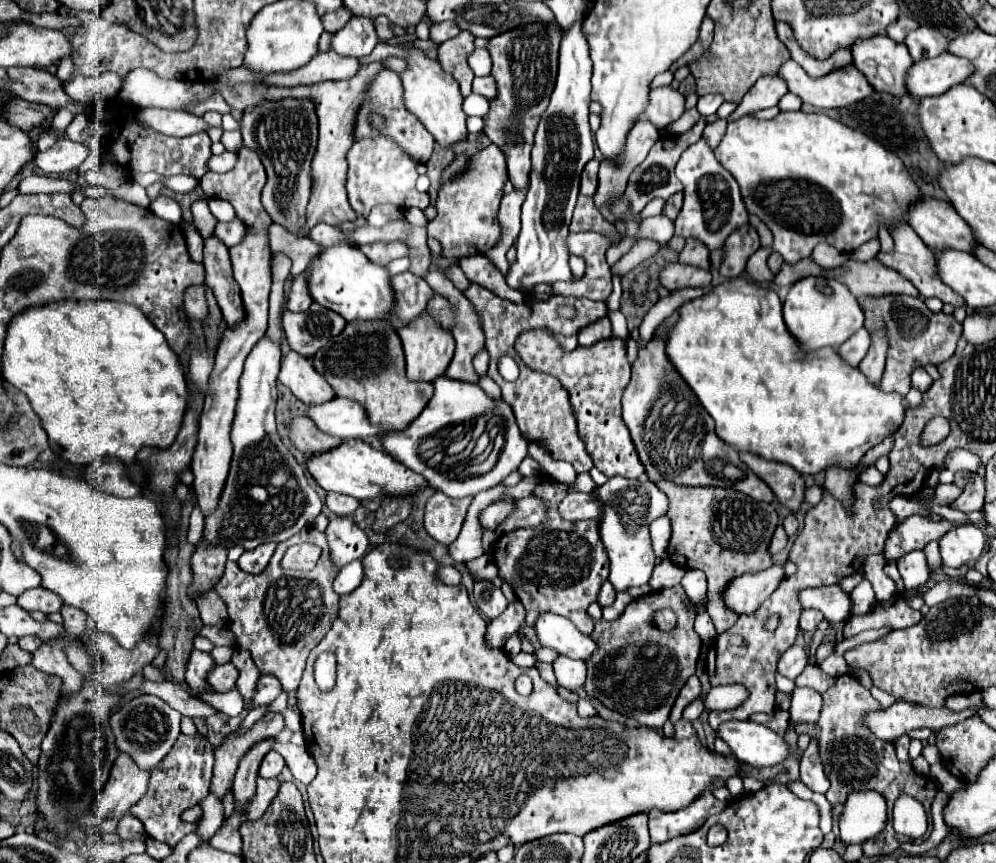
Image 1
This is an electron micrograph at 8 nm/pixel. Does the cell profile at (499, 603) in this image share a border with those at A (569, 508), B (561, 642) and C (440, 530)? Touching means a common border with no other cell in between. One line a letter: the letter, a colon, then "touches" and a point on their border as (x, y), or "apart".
A: apart
B: apart
C: apart

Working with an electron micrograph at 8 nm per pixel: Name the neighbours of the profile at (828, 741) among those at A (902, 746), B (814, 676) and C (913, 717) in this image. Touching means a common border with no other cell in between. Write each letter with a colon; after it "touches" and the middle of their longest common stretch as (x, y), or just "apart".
A: touches (897, 757)
B: touches (830, 687)
C: touches (870, 729)

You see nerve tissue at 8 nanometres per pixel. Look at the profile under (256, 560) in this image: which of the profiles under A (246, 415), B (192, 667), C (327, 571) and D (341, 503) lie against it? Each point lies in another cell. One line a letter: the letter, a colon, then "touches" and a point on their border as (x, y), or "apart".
A: touches (261, 544)
B: apart
C: touches (254, 573)
D: apart

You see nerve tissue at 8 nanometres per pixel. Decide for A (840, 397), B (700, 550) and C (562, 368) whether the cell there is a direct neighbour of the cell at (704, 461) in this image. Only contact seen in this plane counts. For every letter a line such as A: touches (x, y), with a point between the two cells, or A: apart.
A: touches (697, 398)
B: touches (706, 485)
C: touches (626, 425)

